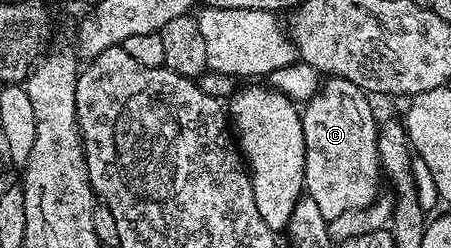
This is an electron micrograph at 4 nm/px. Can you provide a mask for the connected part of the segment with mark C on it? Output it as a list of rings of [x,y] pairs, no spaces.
[[[330,76],[319,85],[317,92],[305,103],[304,109],[301,111],[302,127],[304,128],[304,144],[306,145],[305,193],[312,200],[316,200],[316,205],[319,206],[320,212],[324,212],[324,216],[328,220],[340,216],[342,212],[363,210],[365,206],[372,204],[375,198],[379,197],[378,178],[380,182],[380,167],[378,165],[378,127],[380,122],[379,119],[374,119],[374,110],[370,107],[369,101],[371,102],[371,99],[368,97],[366,91],[361,90],[356,84],[352,84],[352,80],[344,80],[343,78]]]

